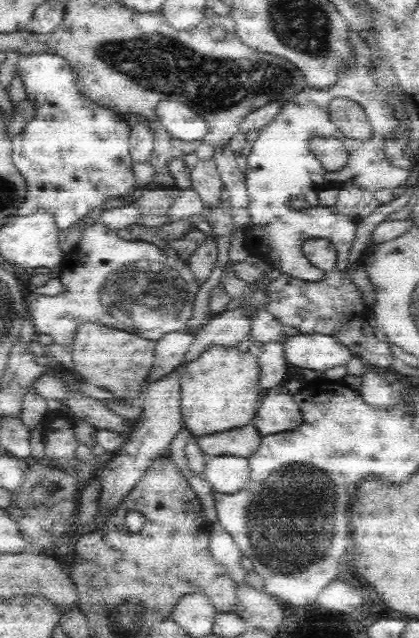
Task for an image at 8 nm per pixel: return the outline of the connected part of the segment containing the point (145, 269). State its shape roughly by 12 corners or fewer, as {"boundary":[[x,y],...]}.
{"boundary":[[87,221],[65,291],[26,294],[36,335],[87,321],[155,343],[186,332],[187,262]]}

